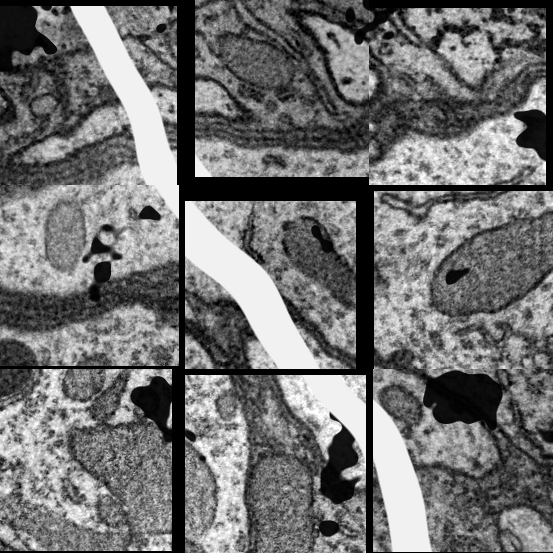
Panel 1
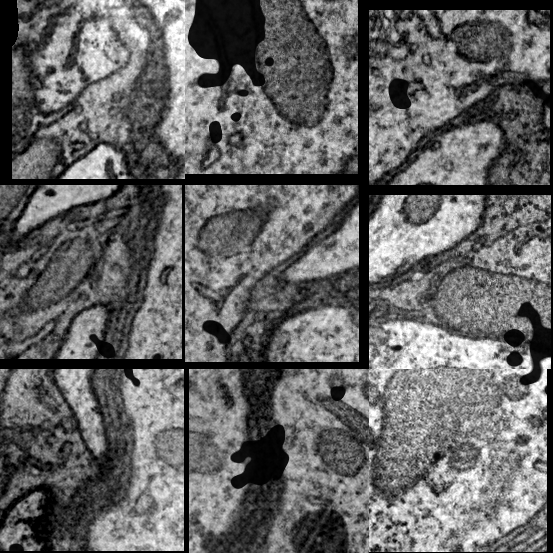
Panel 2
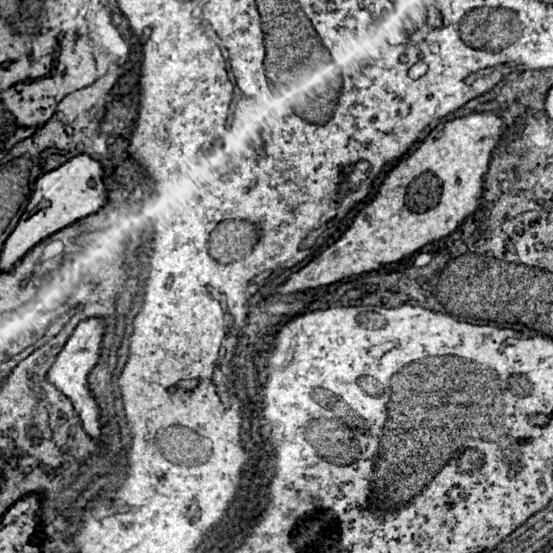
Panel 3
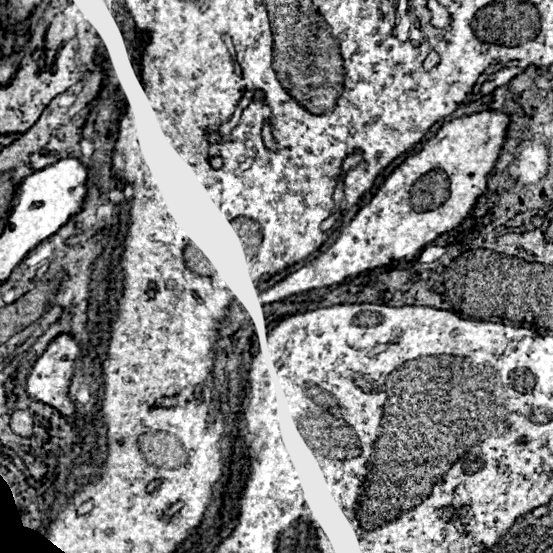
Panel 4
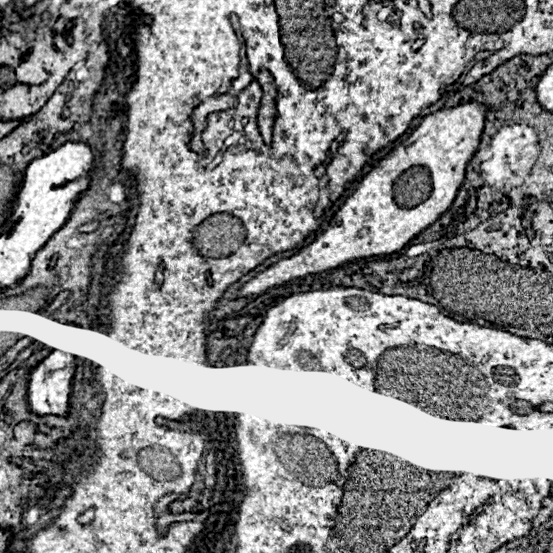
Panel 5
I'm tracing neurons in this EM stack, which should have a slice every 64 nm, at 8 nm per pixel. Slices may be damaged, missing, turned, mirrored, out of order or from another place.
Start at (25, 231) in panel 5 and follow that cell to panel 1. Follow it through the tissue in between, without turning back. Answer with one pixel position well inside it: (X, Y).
(360, 72)

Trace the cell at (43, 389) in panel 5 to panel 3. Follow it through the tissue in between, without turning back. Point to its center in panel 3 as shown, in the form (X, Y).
(71, 374)

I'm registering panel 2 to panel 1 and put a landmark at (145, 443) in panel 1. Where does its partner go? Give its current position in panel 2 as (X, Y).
(409, 405)

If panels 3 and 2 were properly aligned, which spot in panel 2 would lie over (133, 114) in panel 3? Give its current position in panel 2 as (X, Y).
(149, 105)

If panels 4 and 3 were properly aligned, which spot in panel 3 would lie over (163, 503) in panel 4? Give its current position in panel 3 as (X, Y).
(177, 495)

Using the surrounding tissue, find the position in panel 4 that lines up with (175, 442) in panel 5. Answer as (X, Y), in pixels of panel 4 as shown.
(174, 426)

